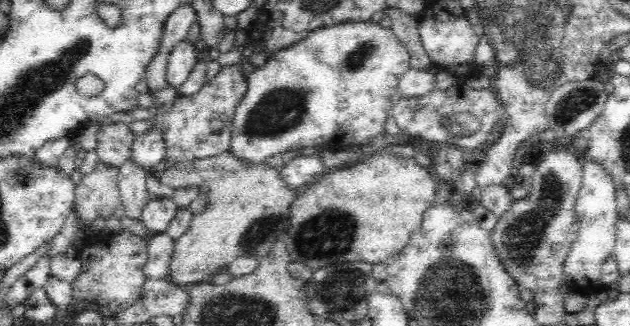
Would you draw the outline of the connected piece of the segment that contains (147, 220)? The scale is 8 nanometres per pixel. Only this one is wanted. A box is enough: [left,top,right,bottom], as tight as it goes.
[139,197,178,235]

